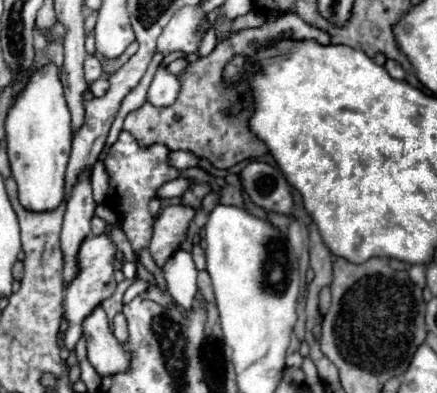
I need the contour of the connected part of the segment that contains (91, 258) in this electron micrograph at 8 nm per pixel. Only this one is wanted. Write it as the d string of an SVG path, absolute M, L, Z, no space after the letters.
M89 234L79 252L77 252L77 276L65 284L65 298L63 298L63 316L65 320L69 322L69 328L63 336L63 346L67 350L73 350L77 340L81 338L83 334L83 320L97 308L103 304L103 300L111 298L115 288L117 288L117 282L115 282L115 254L117 254L117 246L115 242L111 240L109 234L99 234L99 236L93 236Z

